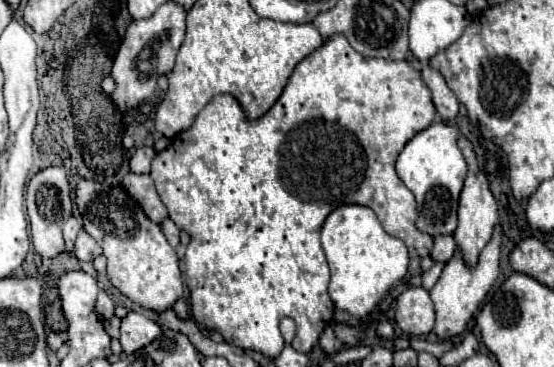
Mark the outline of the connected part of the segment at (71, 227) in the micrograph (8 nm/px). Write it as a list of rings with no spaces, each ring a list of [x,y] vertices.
[[[74,217],[68,219],[68,223],[64,225],[64,243],[66,243],[68,255],[72,255],[72,251],[74,251],[74,241],[76,241],[76,235],[78,235],[80,229],[82,229],[82,225]]]

